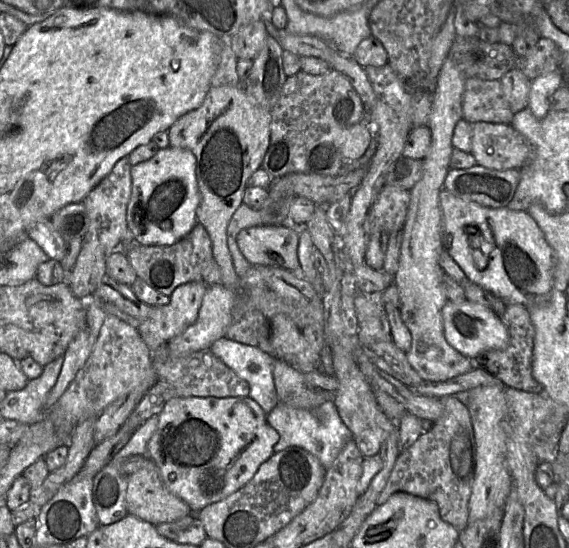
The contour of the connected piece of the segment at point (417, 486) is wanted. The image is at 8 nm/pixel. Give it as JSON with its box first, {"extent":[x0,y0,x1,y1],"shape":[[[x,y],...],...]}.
{"extent":[377,396,476,532],"shape":[[[455,396],[438,400],[443,404],[444,414],[435,420],[432,428],[422,434],[411,447],[400,453],[386,485],[377,498],[377,504],[378,506],[383,505],[391,495],[397,492],[405,492],[430,500],[437,504],[441,519],[461,532],[469,524],[468,503],[476,475],[476,444],[473,426],[467,405],[460,402]]]}

